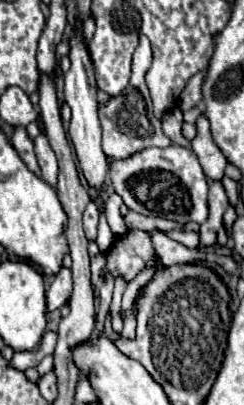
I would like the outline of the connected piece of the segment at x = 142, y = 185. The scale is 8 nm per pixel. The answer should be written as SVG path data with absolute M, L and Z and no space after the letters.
M171 143L165 149L149 147L127 159L115 159L109 165L111 183L125 205L145 217L163 217L179 223L203 223L209 217L209 185L197 155L181 145Z

